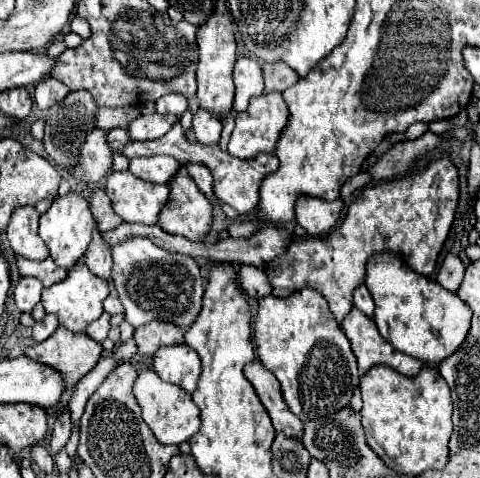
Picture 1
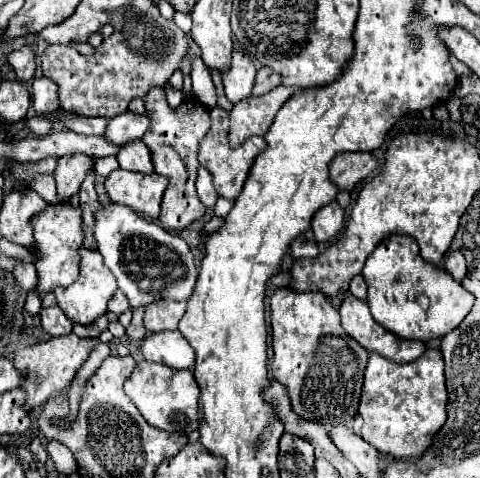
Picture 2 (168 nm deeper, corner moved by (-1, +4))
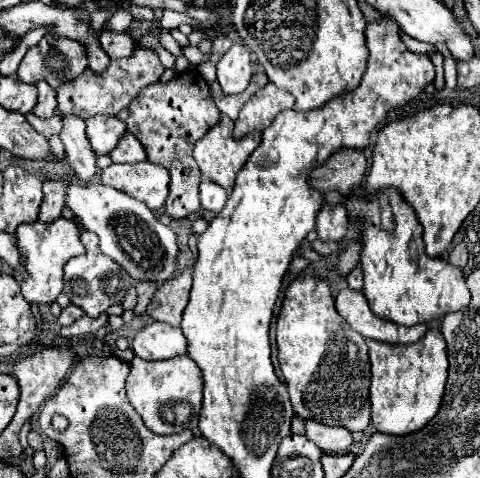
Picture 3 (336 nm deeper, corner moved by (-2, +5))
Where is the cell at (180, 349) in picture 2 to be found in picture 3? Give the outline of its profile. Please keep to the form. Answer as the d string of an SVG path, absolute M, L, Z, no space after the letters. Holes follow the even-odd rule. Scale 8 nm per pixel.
M153 322L135 334L131 348L143 360L167 360L187 354L187 338L181 328Z

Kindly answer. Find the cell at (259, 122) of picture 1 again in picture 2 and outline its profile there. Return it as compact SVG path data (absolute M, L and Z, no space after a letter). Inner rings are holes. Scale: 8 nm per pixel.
M278 85L260 97L246 97L230 111L230 147L238 147L252 135L264 137L278 109L294 95L296 89Z

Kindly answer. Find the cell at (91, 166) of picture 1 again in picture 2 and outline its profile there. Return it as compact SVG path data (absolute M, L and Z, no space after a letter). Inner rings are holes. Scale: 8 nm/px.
M74 153L74 155L66 155L60 157L56 163L56 195L58 195L58 205L68 203L72 195L78 193L82 179L86 177L86 173L94 167L94 159L86 157L82 153Z

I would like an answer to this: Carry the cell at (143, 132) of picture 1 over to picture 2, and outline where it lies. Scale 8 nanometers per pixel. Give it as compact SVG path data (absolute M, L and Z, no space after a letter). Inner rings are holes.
M126 111L118 117L108 119L104 139L114 145L124 145L132 139L140 139L148 127L150 127L150 119L146 115L136 115L132 111Z

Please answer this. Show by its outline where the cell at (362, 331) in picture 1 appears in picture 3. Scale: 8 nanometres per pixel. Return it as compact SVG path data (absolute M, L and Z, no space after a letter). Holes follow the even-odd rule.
M351 288L339 292L335 306L345 322L367 340L379 340L387 344L413 344L419 342L427 332L425 324L419 324L419 328L403 328L399 324L379 320L373 312L369 312L369 304L363 292L355 292Z

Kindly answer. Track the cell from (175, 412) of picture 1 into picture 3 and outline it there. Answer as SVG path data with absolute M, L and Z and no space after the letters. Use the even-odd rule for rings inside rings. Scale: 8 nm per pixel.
M177 356L169 360L145 362L141 358L131 360L131 374L127 378L127 398L131 406L145 420L147 428L157 434L177 434L183 430L195 430L203 400L203 380L199 366L189 356Z

